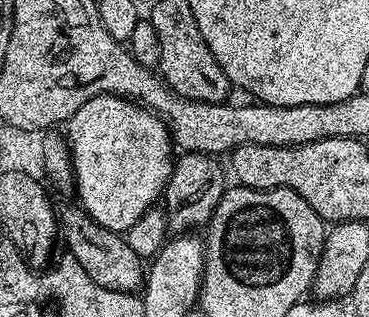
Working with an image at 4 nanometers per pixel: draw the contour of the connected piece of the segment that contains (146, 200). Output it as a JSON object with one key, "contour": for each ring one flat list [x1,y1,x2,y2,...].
{"contour":[[106,93,89,99,85,107,72,115,65,125,65,138,70,146,74,192,79,193,78,204,101,227,120,235,126,234,127,229,133,227,137,219,141,219,146,209,152,208,162,198,171,177,173,138,167,122,159,114,151,112,137,101,129,100,128,97,116,97,114,93]]}

